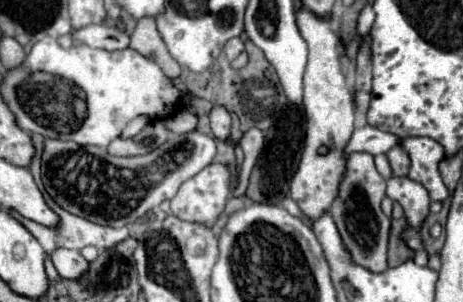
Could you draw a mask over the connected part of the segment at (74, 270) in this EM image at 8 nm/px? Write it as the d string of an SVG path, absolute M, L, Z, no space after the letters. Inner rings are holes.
M57 248L51 252L51 262L55 264L57 272L61 278L73 280L73 276L79 276L81 272L85 272L85 268L89 268L87 260L75 252L75 250L67 250L67 248Z

